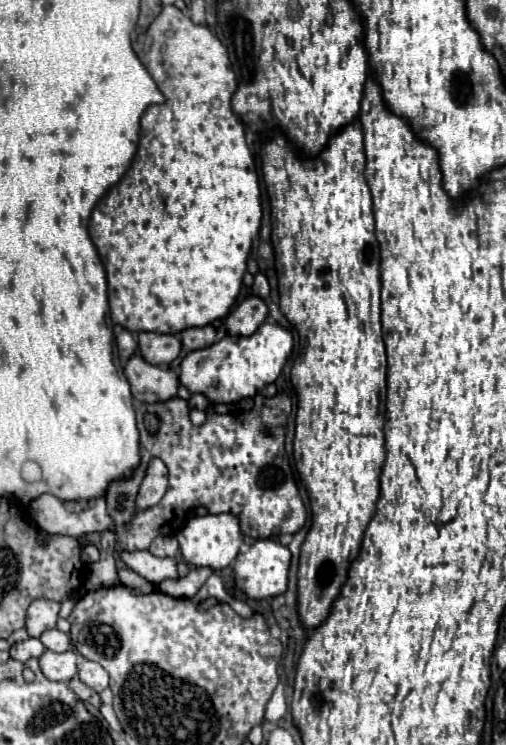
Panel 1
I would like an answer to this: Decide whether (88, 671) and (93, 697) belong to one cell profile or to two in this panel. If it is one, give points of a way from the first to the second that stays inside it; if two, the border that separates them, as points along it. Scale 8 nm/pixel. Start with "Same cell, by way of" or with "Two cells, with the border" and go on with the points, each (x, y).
Two cells, with the border (77, 675), (80, 677), (80, 680), (84, 684), (86, 684), (86, 686), (89, 686), (90, 688), (96, 690), (96, 692), (100, 693)

